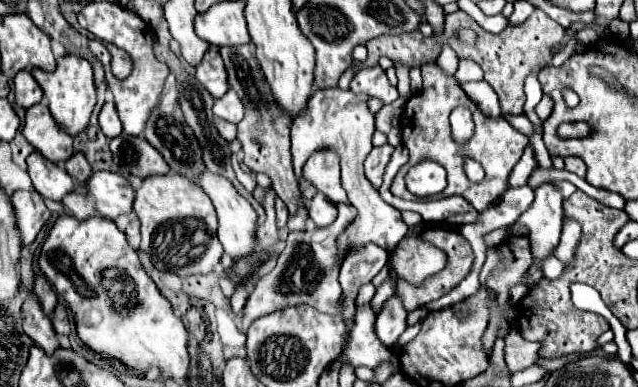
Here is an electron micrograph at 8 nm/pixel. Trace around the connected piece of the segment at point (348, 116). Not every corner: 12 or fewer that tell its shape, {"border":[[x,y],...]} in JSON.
{"border":[[318,89],[292,125],[298,183],[314,151],[340,157],[356,225],[342,251],[392,249],[408,231],[366,181],[368,95]]}

